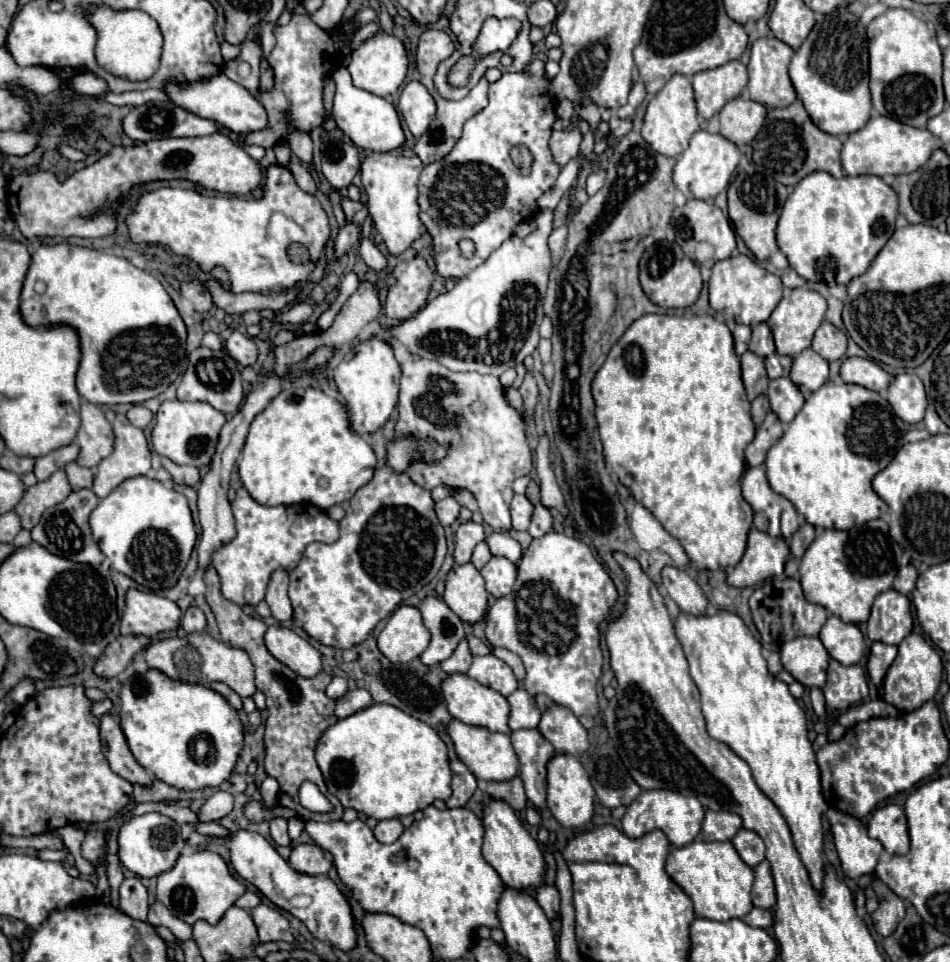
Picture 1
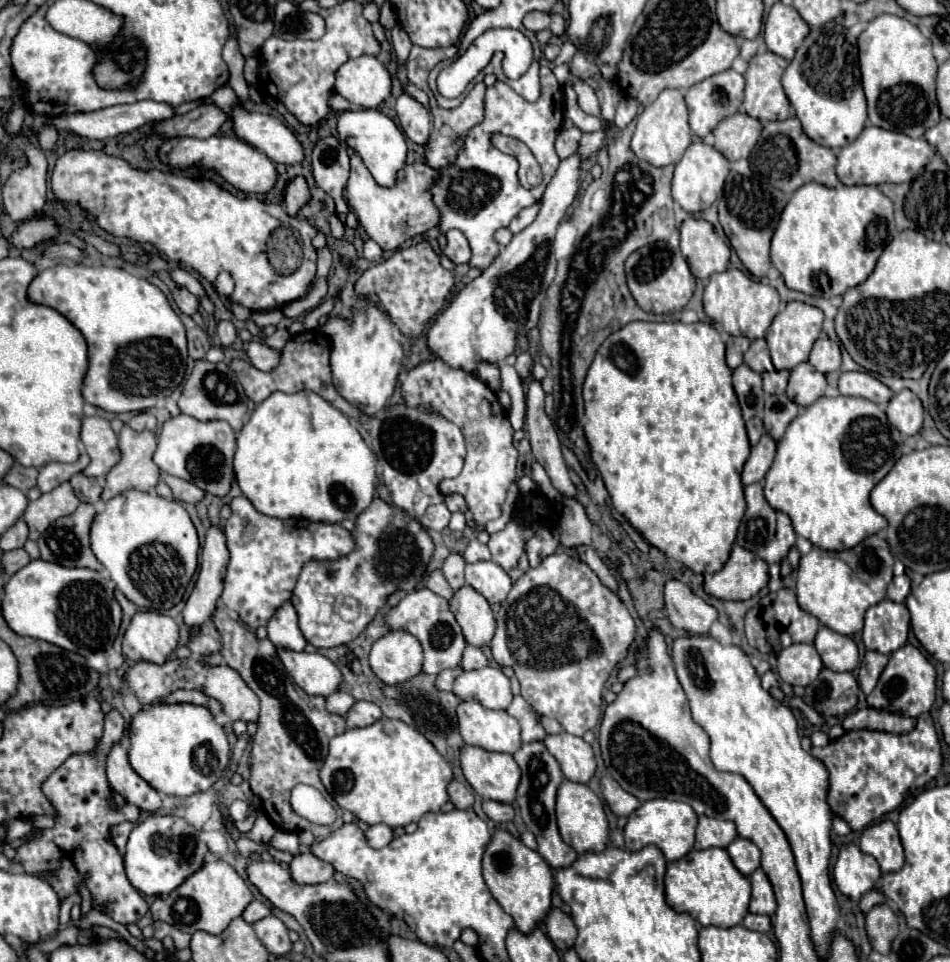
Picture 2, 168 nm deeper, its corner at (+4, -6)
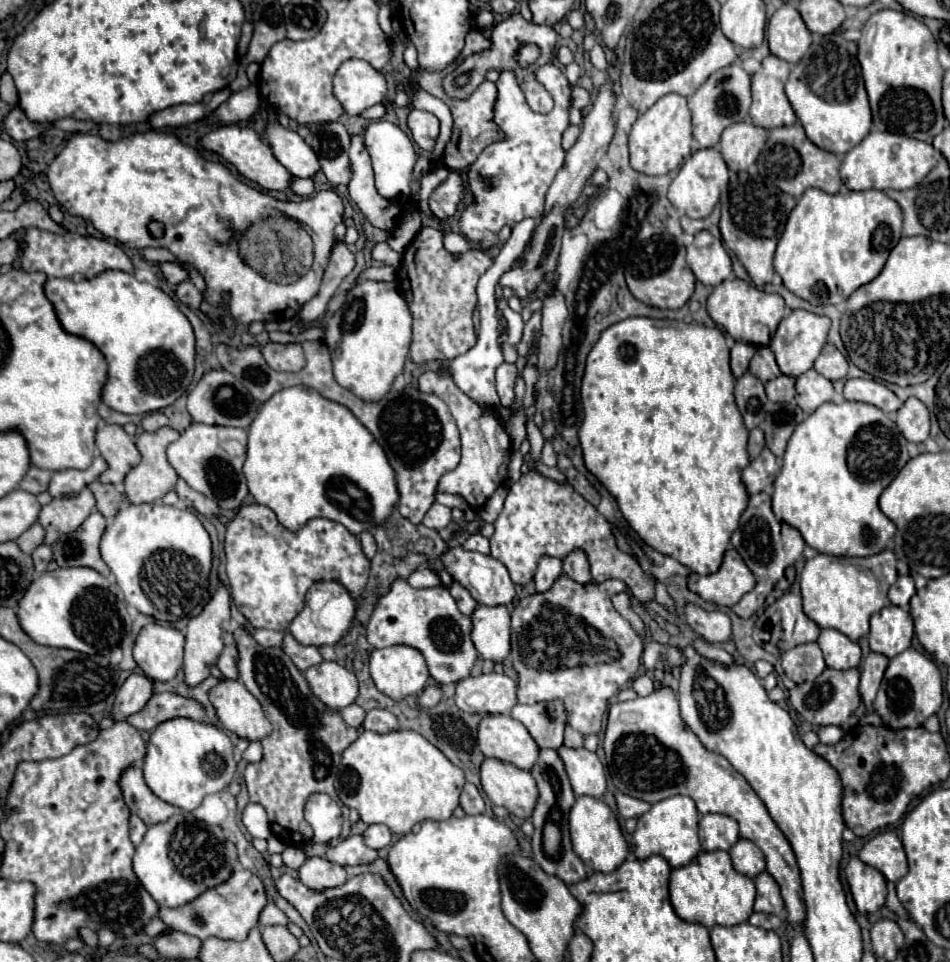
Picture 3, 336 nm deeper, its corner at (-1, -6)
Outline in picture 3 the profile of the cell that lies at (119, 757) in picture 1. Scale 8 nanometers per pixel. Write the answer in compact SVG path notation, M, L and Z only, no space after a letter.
M129 767L121 775L121 791L125 797L125 803L131 813L139 815L147 827L157 825L161 821L167 821L175 807L161 801L145 783L143 771L139 767Z

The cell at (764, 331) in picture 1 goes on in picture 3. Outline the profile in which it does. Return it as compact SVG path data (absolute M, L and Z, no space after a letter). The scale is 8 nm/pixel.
M757 347L757 353L755 353L755 357L751 359L751 365L749 365L749 373L759 377L763 383L767 383L767 381L771 381L779 375L769 347Z

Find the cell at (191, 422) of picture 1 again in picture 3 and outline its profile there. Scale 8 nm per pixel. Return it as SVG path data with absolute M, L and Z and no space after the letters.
M193 423L189 429L181 433L177 441L173 441L167 449L167 459L183 477L189 487L211 497L221 509L235 511L241 507L241 501L247 497L247 483L243 477L243 461L247 451L247 431L235 427L219 427L219 425L203 425Z

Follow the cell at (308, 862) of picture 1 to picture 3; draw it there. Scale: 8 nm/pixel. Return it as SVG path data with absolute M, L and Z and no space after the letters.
M309 857L299 869L299 879L315 891L339 887L347 881L347 873L341 865L331 863L323 857Z

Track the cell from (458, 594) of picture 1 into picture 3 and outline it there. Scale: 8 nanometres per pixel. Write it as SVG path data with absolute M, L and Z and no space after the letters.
M479 605L473 613L473 643L483 659L503 663L511 651L511 615L507 607Z

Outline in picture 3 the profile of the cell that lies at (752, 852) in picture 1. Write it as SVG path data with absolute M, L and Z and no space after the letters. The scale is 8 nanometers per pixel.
M739 839L731 849L729 849L729 855L731 855L731 861L733 861L733 867L747 875L747 877L757 877L759 873L765 871L765 857L761 853L761 849L747 841L747 839Z

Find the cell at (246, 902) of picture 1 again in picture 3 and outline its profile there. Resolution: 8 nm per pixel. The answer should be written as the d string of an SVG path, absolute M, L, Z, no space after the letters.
M269 903L263 909L261 919L259 919L259 927L267 927L267 925L287 925L287 923L289 923L287 915L275 903Z

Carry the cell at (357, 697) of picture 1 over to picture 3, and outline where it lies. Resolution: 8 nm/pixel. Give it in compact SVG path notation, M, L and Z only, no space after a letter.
M371 709L367 711L367 717L365 717L365 723L363 723L363 729L369 729L369 731L375 731L375 733L391 733L391 731L399 731L399 721L393 713L385 711L385 709Z

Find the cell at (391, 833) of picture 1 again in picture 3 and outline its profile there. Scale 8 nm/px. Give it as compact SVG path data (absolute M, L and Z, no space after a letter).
M369 825L363 833L363 841L371 849L381 849L391 845L391 831L387 825Z

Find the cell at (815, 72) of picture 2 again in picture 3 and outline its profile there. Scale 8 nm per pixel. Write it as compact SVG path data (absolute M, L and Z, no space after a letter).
M841 31L825 35L813 43L809 53L791 69L785 95L803 125L807 137L835 155L851 151L871 131L871 109L857 61L857 45L845 41Z

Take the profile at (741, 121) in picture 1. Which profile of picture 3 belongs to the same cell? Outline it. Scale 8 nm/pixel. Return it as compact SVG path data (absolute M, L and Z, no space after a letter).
M753 123L729 125L721 135L721 155L731 171L745 171L753 165L767 141L767 131Z

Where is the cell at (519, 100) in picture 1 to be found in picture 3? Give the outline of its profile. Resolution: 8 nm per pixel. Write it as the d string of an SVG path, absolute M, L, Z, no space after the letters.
M553 63L537 67L535 79L553 95L553 111L547 115L533 113L519 87L517 75L513 71L503 71L497 81L499 97L495 105L495 123L505 133L505 139L487 145L467 173L467 185L475 203L461 215L459 225L463 235L483 249L497 243L497 233L503 225L515 225L525 217L543 217L545 193L563 165L565 151L561 147L561 135L569 127L571 83Z

